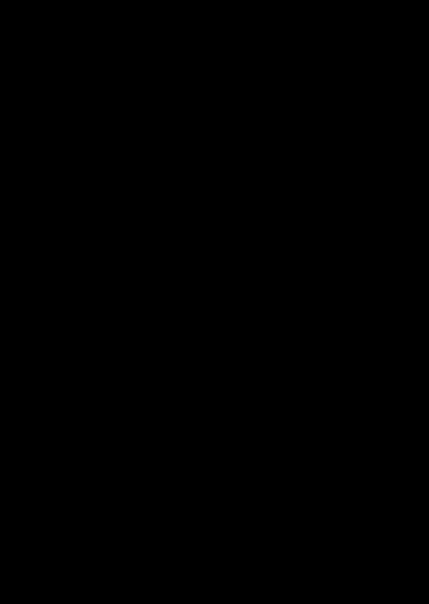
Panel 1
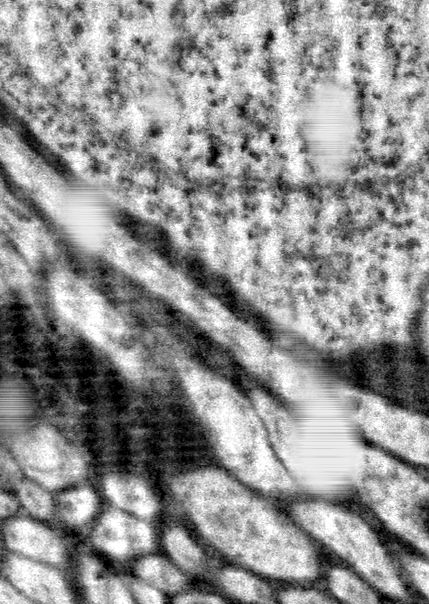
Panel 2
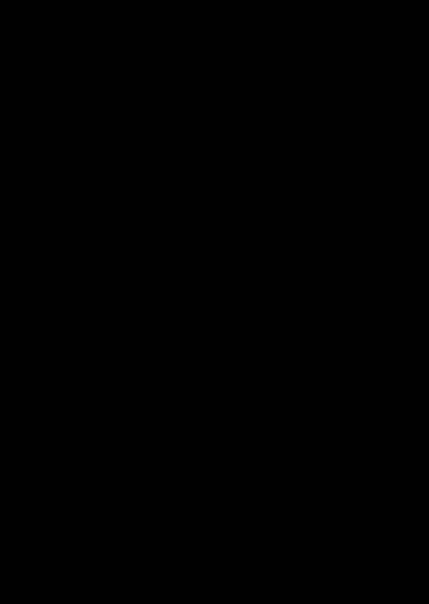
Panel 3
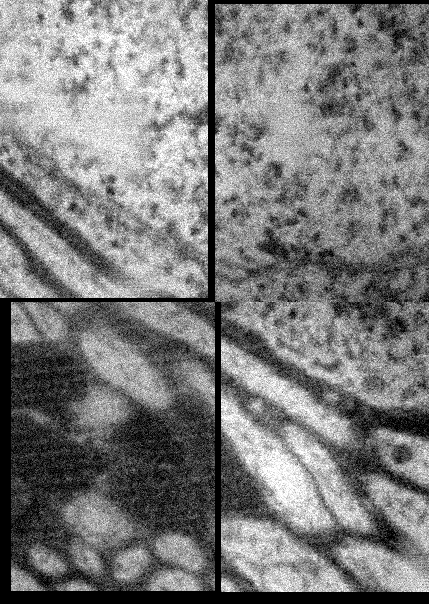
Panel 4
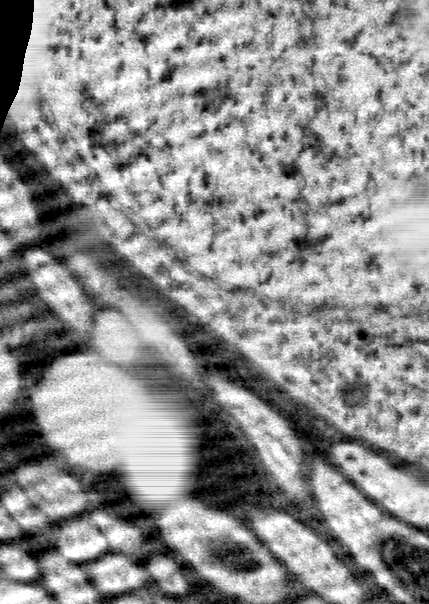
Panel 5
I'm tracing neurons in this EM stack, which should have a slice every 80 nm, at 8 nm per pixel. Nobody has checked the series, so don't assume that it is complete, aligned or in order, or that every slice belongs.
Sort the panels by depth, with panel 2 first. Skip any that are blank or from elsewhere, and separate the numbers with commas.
2, 4, 5

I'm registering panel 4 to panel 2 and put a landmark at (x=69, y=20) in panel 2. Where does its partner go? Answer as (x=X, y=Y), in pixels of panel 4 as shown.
(x=83, y=93)

